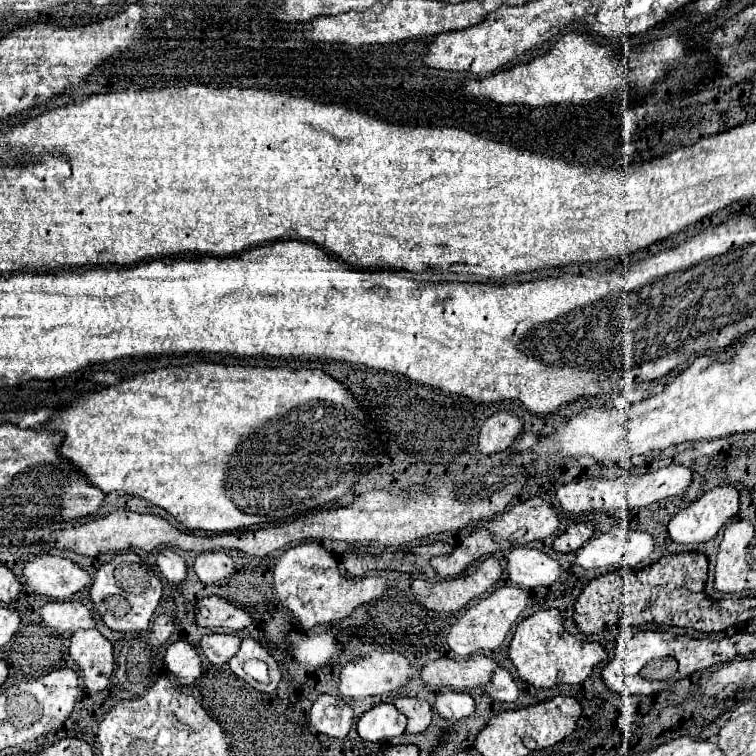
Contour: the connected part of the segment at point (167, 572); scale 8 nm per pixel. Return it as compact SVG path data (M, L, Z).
M164 548L164 550L158 552L156 564L158 564L162 576L168 582L182 582L186 578L186 562L184 562L184 558L180 554L176 554L174 550L170 550L170 548Z

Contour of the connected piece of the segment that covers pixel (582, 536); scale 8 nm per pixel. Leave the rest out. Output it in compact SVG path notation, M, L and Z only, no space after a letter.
M590 522L572 524L564 534L554 538L552 548L556 552L576 552L592 536L592 532L594 532L594 524L590 524Z

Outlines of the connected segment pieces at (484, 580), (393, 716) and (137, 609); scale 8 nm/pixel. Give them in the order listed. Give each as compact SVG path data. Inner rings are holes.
M486 558L470 574L450 580L414 580L414 598L436 612L458 612L472 598L484 594L502 574L502 566L496 558Z
M378 704L366 710L356 726L356 732L362 740L380 742L402 736L406 730L406 716L396 710L394 704Z
M124 552L114 556L108 564L102 564L94 576L90 598L94 602L94 610L102 616L104 624L108 624L116 632L142 632L150 628L150 620L162 598L162 582L154 574L154 570L134 552Z

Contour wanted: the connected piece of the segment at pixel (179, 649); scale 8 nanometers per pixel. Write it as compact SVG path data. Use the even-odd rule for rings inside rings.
M176 640L168 646L164 656L166 668L176 676L180 686L190 686L202 674L202 660L196 648L186 640Z

